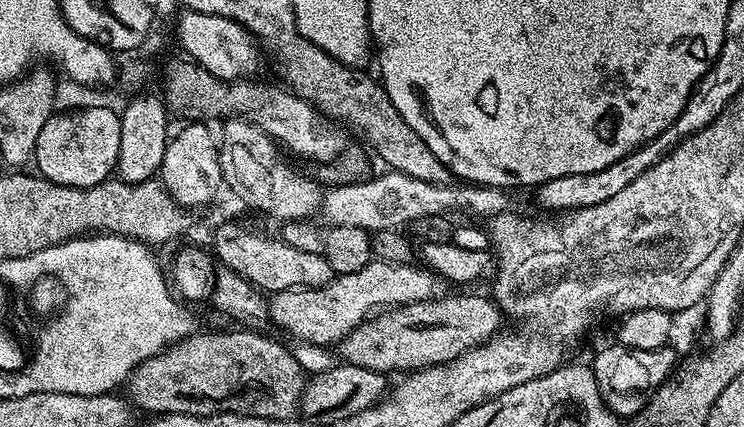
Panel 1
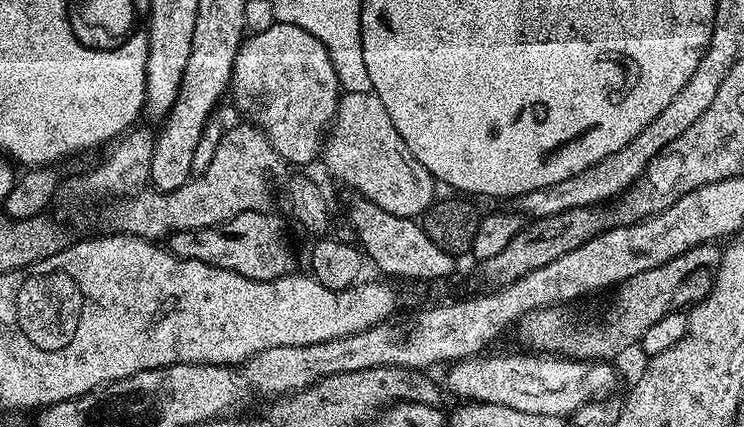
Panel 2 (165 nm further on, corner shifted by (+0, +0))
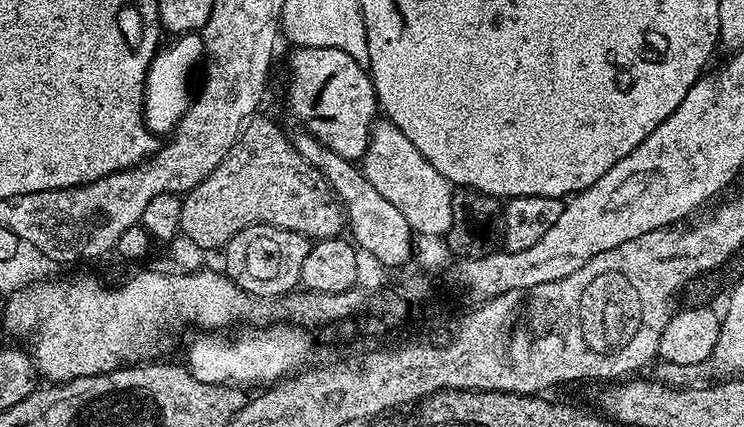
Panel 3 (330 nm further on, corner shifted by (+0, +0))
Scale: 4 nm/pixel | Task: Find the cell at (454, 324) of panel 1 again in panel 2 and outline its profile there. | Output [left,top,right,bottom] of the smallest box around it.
[519,243,721,362]

